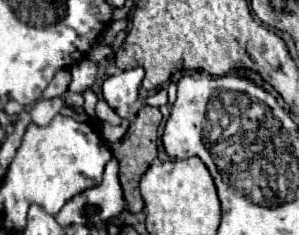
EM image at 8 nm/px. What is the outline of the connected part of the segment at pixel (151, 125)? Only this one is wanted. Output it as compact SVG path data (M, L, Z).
M142 105L142 109L138 111L136 119L130 123L126 135L118 143L112 145L112 153L120 161L120 183L122 183L124 199L128 201L128 211L130 213L140 213L144 209L144 201L142 201L140 189L138 189L138 183L140 183L142 175L146 173L146 169L150 167L150 163L158 157L156 141L158 141L160 121L162 121L162 115L160 115L160 111L156 107Z

